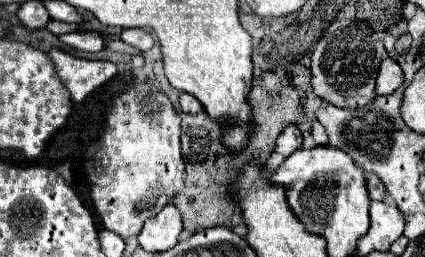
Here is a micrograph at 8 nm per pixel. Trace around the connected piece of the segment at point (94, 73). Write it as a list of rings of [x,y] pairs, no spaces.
[[[53,48],[49,56],[55,62],[59,78],[69,88],[73,102],[83,102],[89,94],[93,94],[99,86],[103,86],[117,74],[117,66],[113,62],[83,60],[57,48]]]

